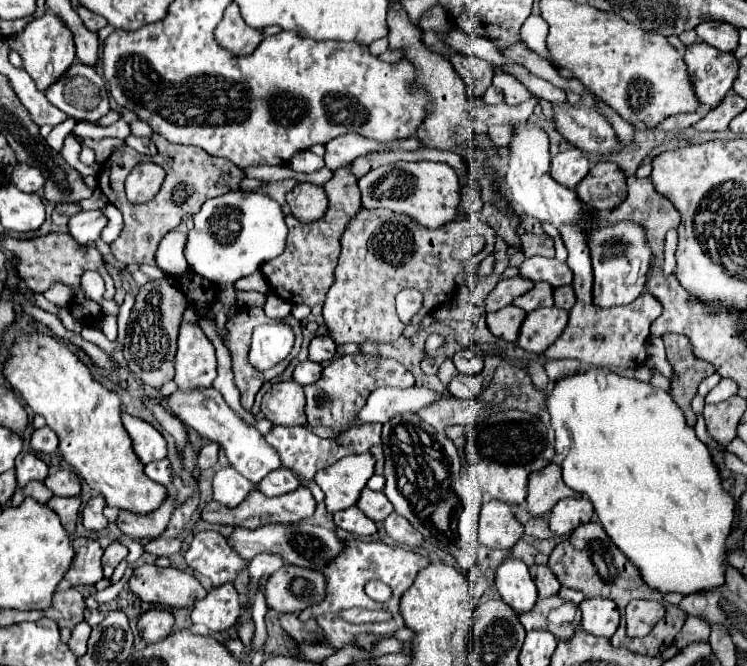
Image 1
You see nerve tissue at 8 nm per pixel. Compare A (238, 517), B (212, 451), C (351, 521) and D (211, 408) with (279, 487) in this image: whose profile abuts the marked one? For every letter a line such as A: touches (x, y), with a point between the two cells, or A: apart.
A: touches (279, 494)
B: apart
C: apart
D: touches (270, 472)

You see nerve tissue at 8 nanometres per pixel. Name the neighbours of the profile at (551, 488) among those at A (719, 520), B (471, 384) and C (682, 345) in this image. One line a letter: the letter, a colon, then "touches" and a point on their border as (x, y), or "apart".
A: touches (566, 483)
B: apart
C: apart

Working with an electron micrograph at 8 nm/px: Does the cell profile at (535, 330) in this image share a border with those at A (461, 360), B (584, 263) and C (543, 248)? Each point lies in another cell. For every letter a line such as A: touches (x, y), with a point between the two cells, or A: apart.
A: apart
B: touches (559, 334)
C: apart

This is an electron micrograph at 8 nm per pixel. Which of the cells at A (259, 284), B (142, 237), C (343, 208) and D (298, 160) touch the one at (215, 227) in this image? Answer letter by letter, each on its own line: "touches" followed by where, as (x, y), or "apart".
A: touches (242, 277)
B: touches (216, 197)
C: touches (285, 241)
D: apart

